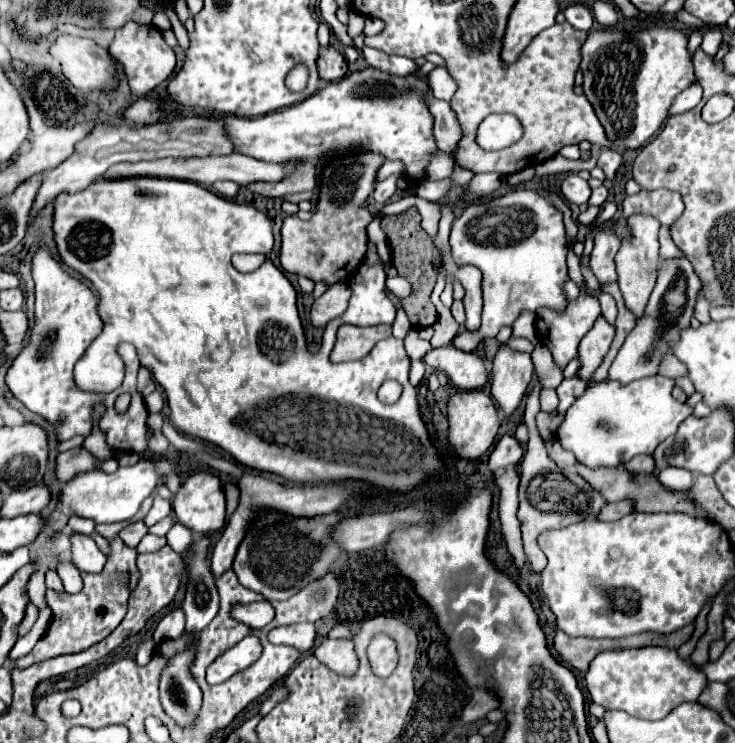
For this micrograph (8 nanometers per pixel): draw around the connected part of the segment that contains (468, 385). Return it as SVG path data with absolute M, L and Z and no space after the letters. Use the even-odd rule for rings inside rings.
M442 346L432 348L424 356L424 362L436 370L446 372L454 386L460 390L476 390L490 380L490 372L486 370L484 360L476 352L464 352L454 346Z

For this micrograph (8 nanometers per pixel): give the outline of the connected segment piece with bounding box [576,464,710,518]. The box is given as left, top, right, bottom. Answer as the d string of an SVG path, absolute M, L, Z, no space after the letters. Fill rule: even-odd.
M576 464L576 470L580 472L580 476L584 480L588 480L594 486L594 490L602 492L602 496L608 502L632 500L636 504L636 510L638 512L688 512L692 516L710 518L702 508L694 506L692 502L686 502L686 494L674 494L674 492L668 492L666 488L662 488L660 482L656 480L656 476L652 476L652 474L632 476L626 470L618 470L618 468L588 468L584 464Z

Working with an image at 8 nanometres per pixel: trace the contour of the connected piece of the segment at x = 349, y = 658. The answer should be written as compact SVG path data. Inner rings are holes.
M326 638L314 650L314 656L340 676L352 676L358 670L358 658L354 652L354 642L350 638L344 638L344 640Z

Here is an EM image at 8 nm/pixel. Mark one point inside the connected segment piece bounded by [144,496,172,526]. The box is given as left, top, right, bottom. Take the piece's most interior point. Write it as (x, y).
(161, 508)

